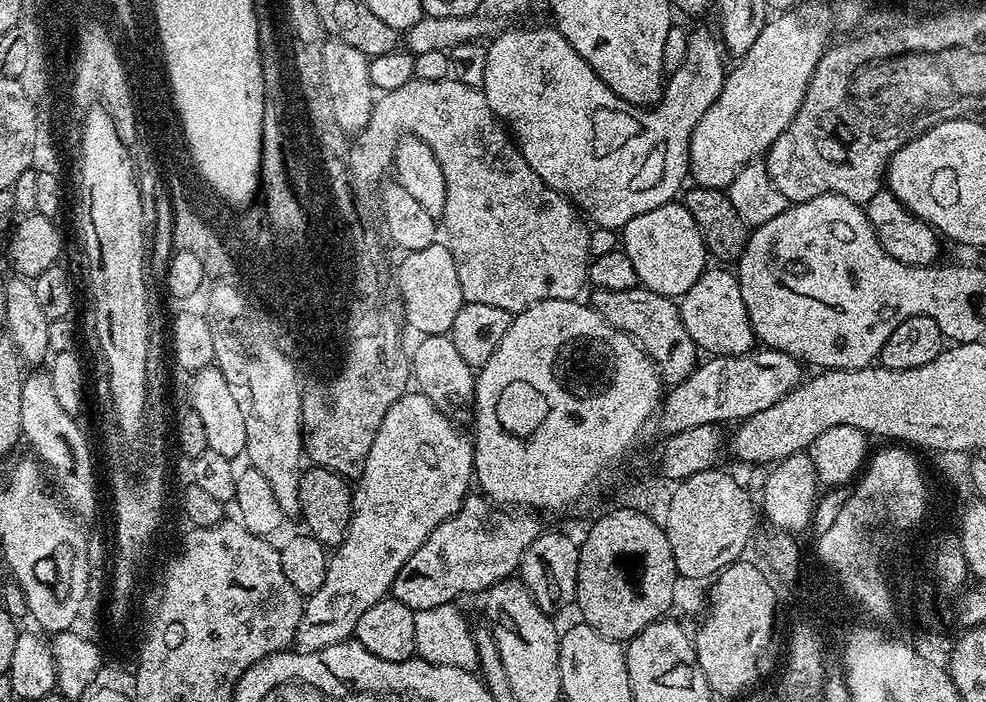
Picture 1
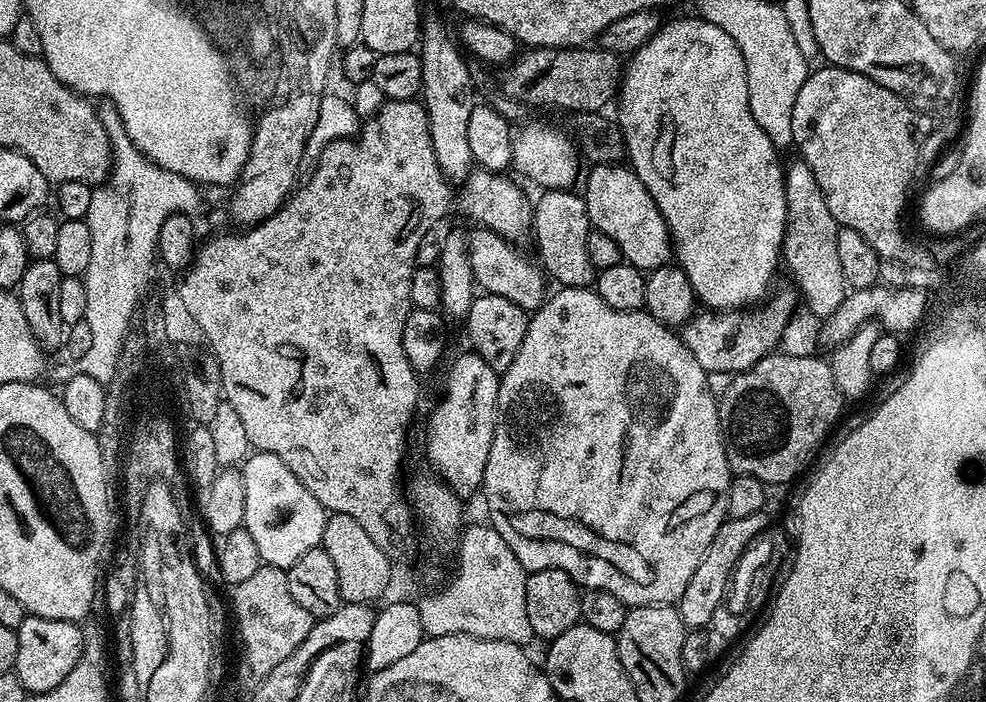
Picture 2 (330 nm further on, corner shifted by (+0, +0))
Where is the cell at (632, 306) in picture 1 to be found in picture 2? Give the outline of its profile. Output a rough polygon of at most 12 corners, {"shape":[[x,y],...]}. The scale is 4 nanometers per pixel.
{"shape":[[553,188],[535,201],[532,232],[543,271],[587,288],[590,231],[583,195]]}

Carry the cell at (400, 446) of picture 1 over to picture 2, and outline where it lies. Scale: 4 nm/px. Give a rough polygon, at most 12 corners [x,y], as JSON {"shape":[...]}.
{"shape":[[471,350],[428,420],[433,471],[461,498],[483,483],[499,373]]}

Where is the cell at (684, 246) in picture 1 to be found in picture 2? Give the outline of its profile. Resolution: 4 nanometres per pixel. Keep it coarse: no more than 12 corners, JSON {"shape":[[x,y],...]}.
{"shape":[[598,164],[588,223],[647,274],[673,259],[672,234],[631,167]]}

